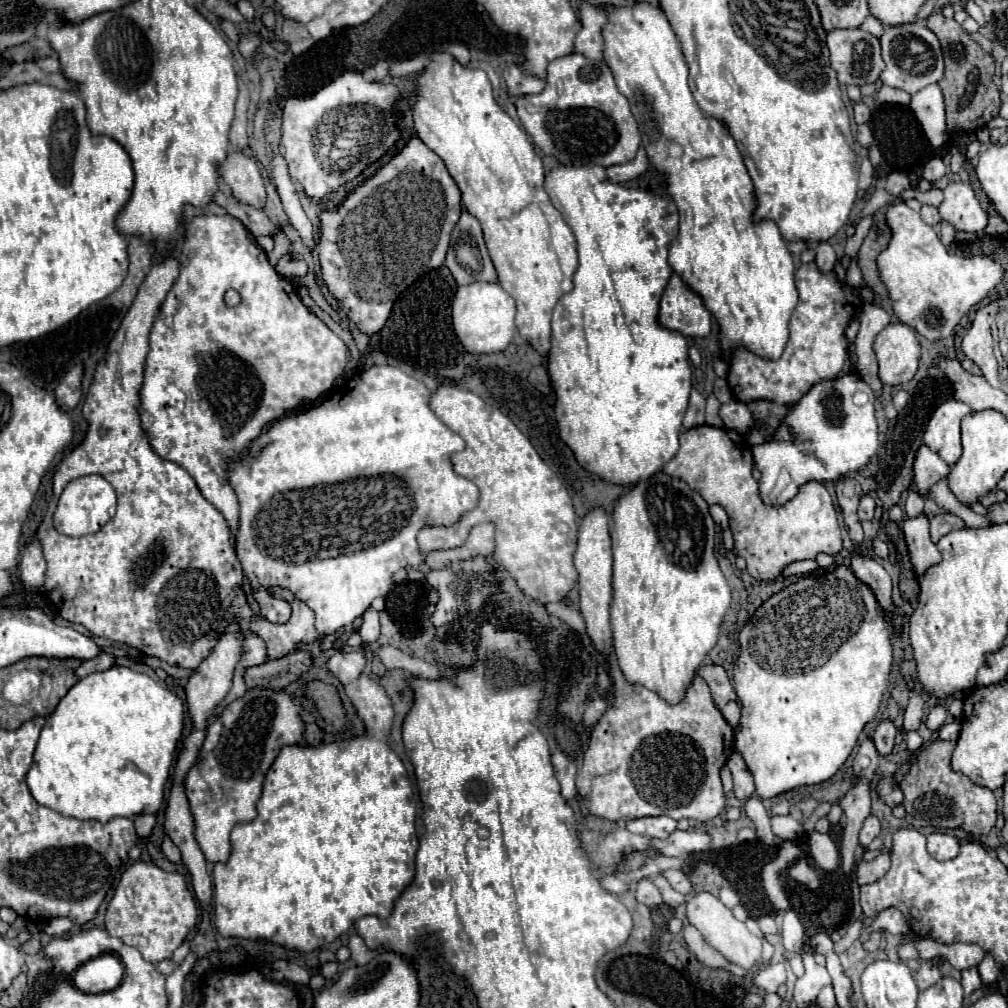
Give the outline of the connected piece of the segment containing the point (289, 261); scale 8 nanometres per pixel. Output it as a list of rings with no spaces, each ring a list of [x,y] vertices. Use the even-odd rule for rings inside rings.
[[[284,256],[284,258],[276,264],[276,270],[278,270],[282,276],[290,278],[290,276],[304,276],[304,274],[308,272],[308,266],[306,266],[304,262],[300,262],[300,260],[294,260],[292,256]]]

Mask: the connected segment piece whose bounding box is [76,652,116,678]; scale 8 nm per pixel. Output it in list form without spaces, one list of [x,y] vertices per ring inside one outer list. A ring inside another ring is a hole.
[[[102,652],[100,656],[82,662],[82,666],[76,670],[76,676],[84,678],[84,676],[88,676],[88,674],[92,674],[92,672],[104,672],[104,670],[112,668],[114,664],[116,664],[114,654],[106,654],[106,652]]]

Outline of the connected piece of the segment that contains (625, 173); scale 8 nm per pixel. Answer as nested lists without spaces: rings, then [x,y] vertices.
[[[640,148],[634,160],[630,160],[630,162],[626,162],[626,164],[610,166],[610,168],[606,170],[606,174],[608,174],[610,182],[628,182],[628,180],[644,174],[644,172],[648,170],[648,166],[650,166],[648,154],[646,154],[644,148]]]

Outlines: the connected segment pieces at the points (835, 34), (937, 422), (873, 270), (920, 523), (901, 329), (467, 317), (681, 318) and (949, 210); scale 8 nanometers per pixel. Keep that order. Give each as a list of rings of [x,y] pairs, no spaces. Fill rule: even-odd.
[[[836,28],[828,32],[826,38],[830,50],[832,68],[838,72],[840,84],[868,84],[876,82],[880,72],[884,70],[884,62],[880,58],[880,40],[862,28]],[[864,40],[870,44],[872,56],[868,62],[856,62],[854,58],[854,44]]]
[[[946,400],[934,410],[924,430],[924,444],[948,466],[954,466],[962,454],[960,420],[968,414],[972,414],[972,408],[968,408],[968,404],[960,400]]]
[[[878,212],[876,214],[876,220],[868,232],[868,236],[864,238],[862,246],[860,246],[860,252],[858,252],[858,266],[864,274],[864,280],[866,284],[874,290],[874,294],[882,300],[888,298],[888,290],[884,288],[884,282],[880,280],[880,274],[878,274],[878,266],[876,266],[876,258],[878,254],[888,248],[890,244],[890,238],[892,238],[892,230],[888,228],[888,222],[886,222],[886,216],[884,212]]]
[[[922,512],[916,518],[906,518],[902,524],[906,544],[910,550],[910,560],[914,564],[916,574],[924,574],[930,566],[940,562],[940,552],[936,544],[930,540],[930,520]]]
[[[896,322],[888,324],[876,336],[874,352],[880,366],[880,380],[890,386],[898,386],[914,378],[922,348],[912,328]]]
[[[472,282],[460,286],[452,302],[452,326],[458,340],[470,354],[490,354],[502,352],[512,342],[516,332],[514,324],[516,302],[508,292],[500,288],[498,282]]]
[[[672,274],[662,294],[658,322],[688,338],[706,338],[712,332],[712,314],[702,298],[690,290],[678,274]]]
[[[952,182],[944,188],[944,202],[938,210],[942,220],[948,220],[956,230],[982,232],[988,226],[988,214],[982,210],[972,186],[964,182]]]

